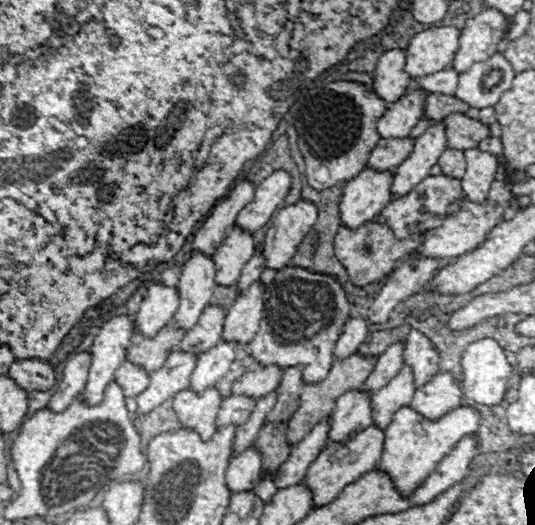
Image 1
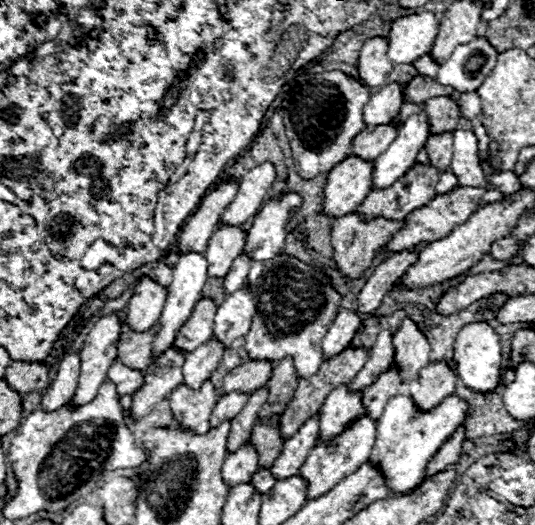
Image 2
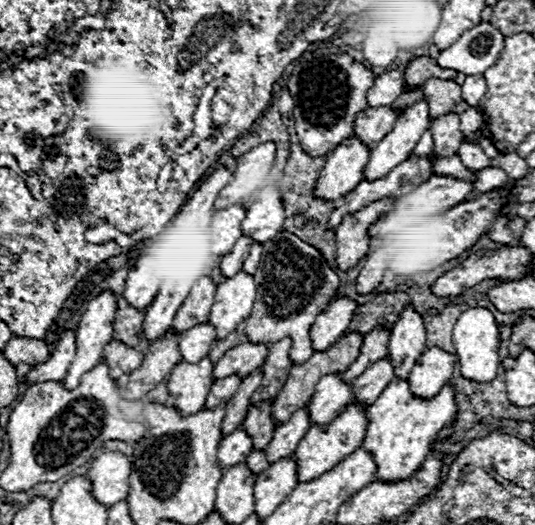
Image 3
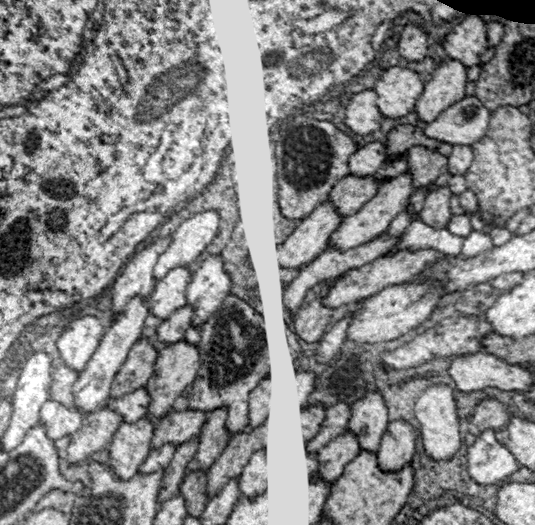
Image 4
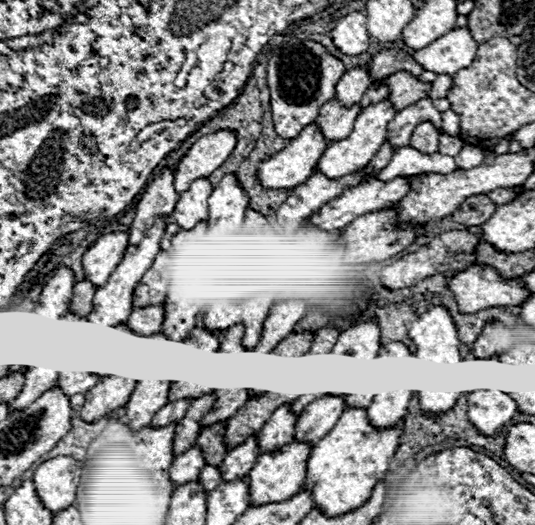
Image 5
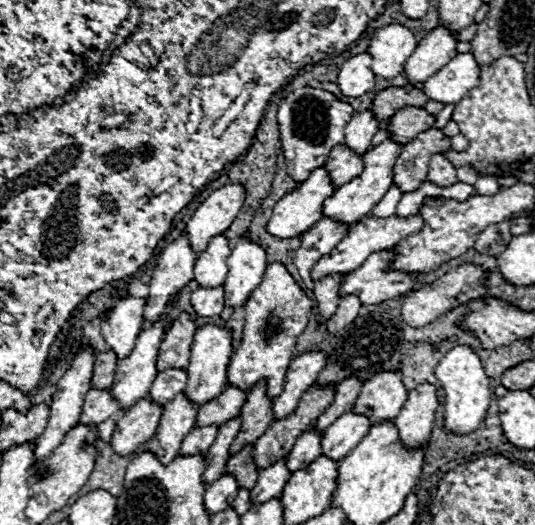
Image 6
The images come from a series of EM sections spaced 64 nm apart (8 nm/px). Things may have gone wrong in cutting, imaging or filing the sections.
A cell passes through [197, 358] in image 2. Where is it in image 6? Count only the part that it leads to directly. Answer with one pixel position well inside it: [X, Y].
[169, 383]

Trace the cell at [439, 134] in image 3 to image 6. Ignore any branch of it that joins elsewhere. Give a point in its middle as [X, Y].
[441, 173]

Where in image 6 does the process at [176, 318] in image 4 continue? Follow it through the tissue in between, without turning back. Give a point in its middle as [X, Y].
[208, 303]

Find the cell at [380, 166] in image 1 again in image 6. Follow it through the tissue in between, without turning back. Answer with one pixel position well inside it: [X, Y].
[344, 164]

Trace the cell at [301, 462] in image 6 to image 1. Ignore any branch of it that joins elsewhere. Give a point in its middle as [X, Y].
[353, 413]

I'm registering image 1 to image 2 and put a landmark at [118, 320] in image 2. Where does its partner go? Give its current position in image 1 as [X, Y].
[122, 327]

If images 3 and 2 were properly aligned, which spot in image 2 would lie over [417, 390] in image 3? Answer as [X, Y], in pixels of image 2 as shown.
[416, 411]

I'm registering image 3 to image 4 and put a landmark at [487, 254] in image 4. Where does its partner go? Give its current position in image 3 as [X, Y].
[504, 183]

